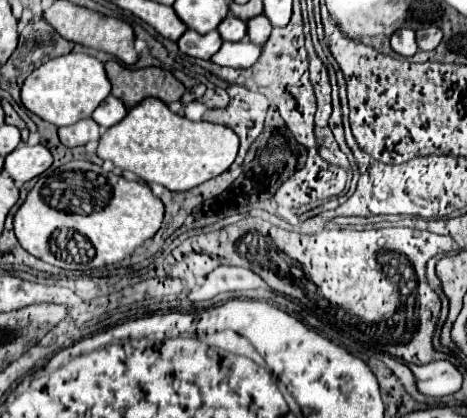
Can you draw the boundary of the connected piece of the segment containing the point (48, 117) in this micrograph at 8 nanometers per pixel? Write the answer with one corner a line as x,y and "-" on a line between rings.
68,53
58,59
50,59
42,67
34,69
22,87
22,103
28,111
40,119
64,127
80,119
88,119
94,109
110,95
110,81
104,65
86,53

